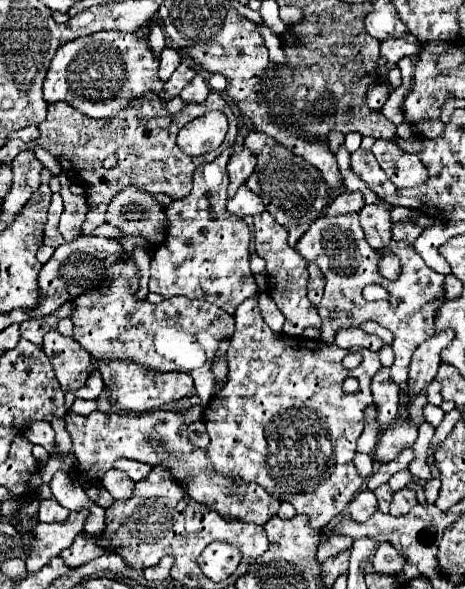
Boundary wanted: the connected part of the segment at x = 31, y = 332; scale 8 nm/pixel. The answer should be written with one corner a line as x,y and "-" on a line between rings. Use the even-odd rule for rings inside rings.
47,315
47,317
31,317
27,321
21,323
21,337
27,339
27,341
33,341
37,345
41,345
43,341
43,335
49,331
49,329
55,329
59,323
59,317
57,315

